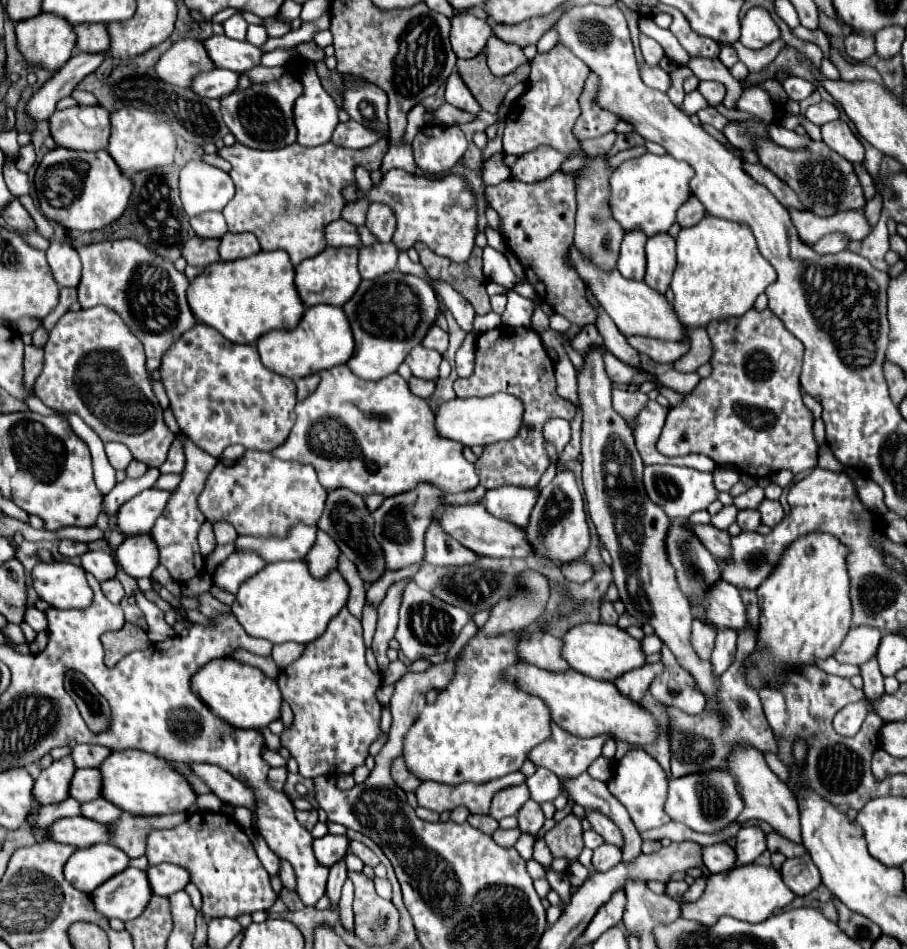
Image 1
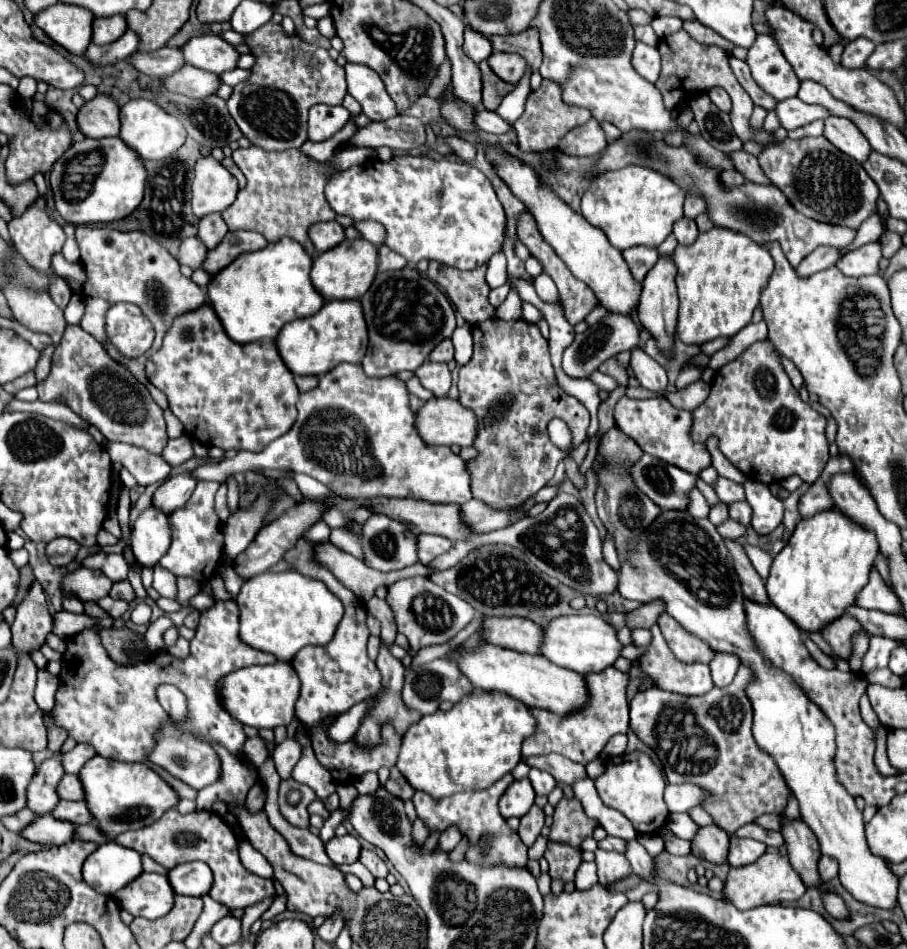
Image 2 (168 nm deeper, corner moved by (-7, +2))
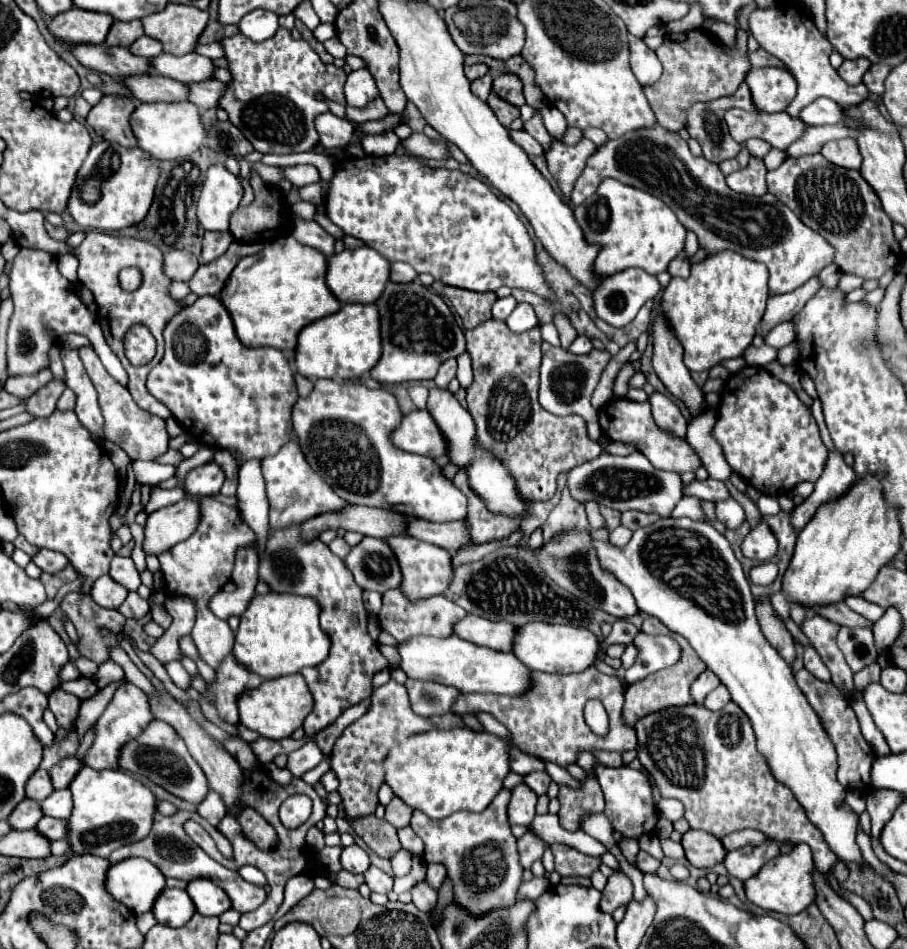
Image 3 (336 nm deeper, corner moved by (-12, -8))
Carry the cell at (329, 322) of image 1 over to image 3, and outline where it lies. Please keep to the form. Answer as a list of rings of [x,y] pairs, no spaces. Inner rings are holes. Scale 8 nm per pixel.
[[[342,305],[340,311],[306,325],[298,335],[294,353],[296,371],[316,379],[356,379],[368,373],[380,359],[380,321],[376,305]]]

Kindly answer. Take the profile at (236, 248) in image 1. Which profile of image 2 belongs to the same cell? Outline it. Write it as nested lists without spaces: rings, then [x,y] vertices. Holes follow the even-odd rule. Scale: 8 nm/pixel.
[[[229,231],[225,239],[207,253],[207,259],[203,261],[203,269],[209,275],[219,273],[223,267],[227,267],[233,259],[237,259],[241,253],[257,251],[267,245],[267,239],[255,231]]]

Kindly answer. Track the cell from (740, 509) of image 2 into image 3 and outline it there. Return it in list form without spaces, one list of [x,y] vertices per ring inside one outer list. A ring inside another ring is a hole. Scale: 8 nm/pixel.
[[[734,499],[716,503],[716,515],[718,515],[718,521],[722,521],[728,529],[740,529],[740,525],[746,521],[744,509]]]

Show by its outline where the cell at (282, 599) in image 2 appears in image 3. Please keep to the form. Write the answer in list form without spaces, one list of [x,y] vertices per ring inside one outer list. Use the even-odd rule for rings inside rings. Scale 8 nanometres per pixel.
[[[268,591],[264,595],[256,593],[240,617],[236,643],[232,649],[236,659],[264,679],[284,677],[298,673],[304,667],[322,663],[330,653],[332,641],[320,627],[320,611],[320,603],[312,597],[276,591]]]

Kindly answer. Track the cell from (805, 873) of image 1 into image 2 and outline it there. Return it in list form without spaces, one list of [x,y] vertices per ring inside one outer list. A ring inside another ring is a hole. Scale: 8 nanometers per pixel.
[[[825,855],[819,859],[819,873],[825,883],[829,883],[833,877],[837,877],[837,871],[839,871],[839,865],[835,859],[829,859]]]

